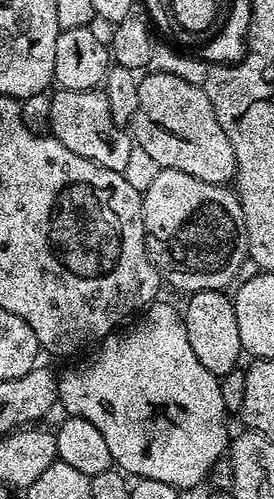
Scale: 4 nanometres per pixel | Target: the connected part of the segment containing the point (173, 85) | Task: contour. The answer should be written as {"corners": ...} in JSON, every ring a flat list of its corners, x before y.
{"corners":[[152,71,148,74,150,75,144,75,139,80,140,105,130,126,133,142,156,160,159,169,180,169,180,173,188,173,200,181,229,184,234,178,236,155,232,153,232,141,228,141,228,137,220,129,220,123,216,121,215,109,212,108,205,88,163,71]]}

